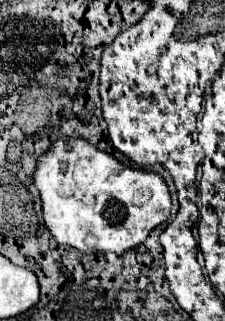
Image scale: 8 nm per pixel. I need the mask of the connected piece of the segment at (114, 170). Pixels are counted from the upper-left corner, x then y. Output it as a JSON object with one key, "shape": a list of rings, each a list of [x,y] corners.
{"shape":[[[80,136],[58,138],[44,154],[36,158],[36,170],[32,178],[40,192],[44,226],[58,244],[68,244],[80,252],[114,252],[120,256],[142,244],[156,226],[170,218],[170,190],[160,174],[142,168],[128,168],[118,158],[98,150]]]}

